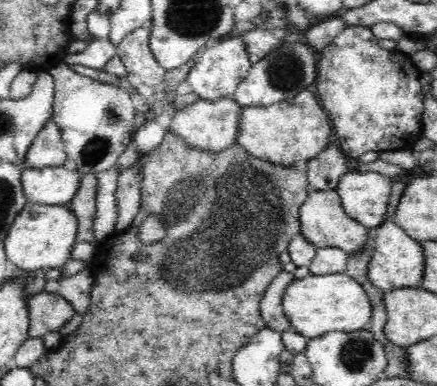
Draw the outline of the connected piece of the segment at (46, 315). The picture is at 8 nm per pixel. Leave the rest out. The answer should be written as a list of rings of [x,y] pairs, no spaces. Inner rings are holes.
[[[42,291],[27,300],[29,312],[29,339],[56,332],[76,314],[72,304],[56,293]]]

